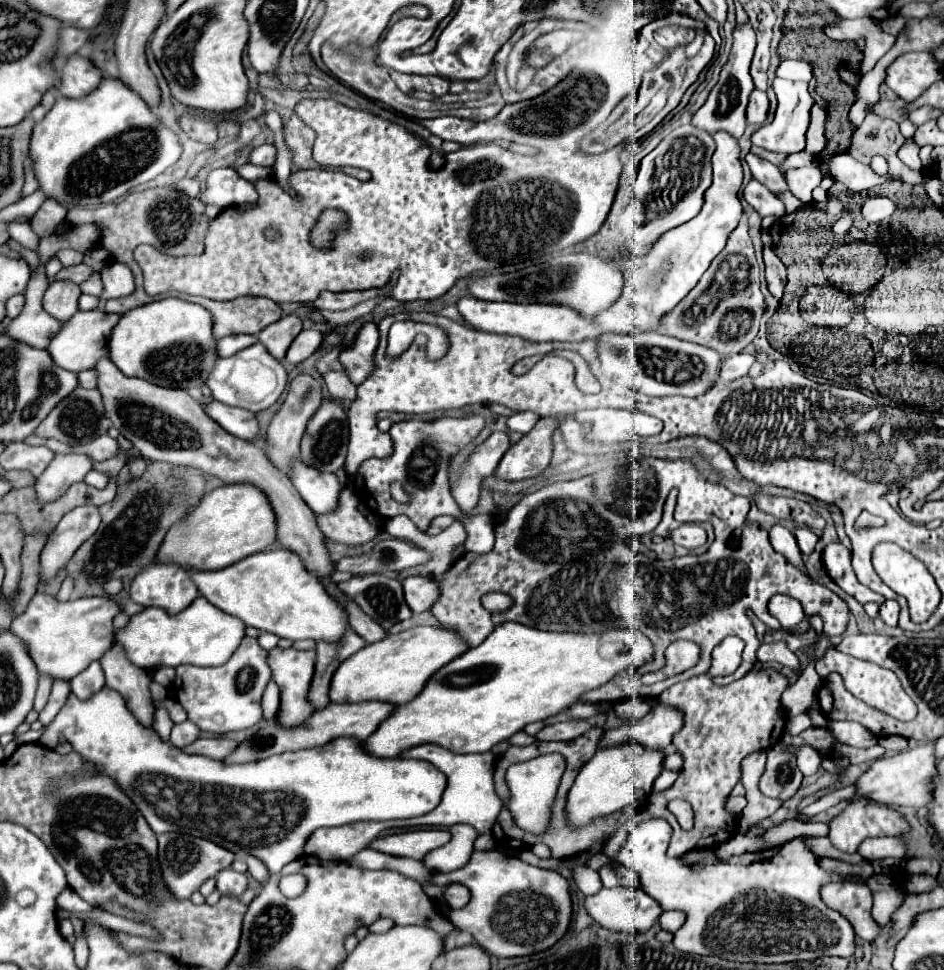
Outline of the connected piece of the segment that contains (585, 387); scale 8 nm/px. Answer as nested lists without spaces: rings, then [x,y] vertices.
[[[557,351],[553,352],[555,355],[561,355],[565,359],[575,365],[575,385],[578,389],[581,389],[583,393],[597,393],[601,390],[601,385],[597,381],[597,377],[591,373],[589,369],[589,363],[575,351]]]

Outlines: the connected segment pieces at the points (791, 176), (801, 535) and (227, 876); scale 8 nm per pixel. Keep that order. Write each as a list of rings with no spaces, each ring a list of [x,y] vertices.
[[[819,167],[791,169],[791,171],[787,171],[785,181],[787,181],[787,185],[789,185],[789,191],[791,191],[801,203],[811,203],[811,191],[813,191],[813,187],[817,187],[819,181],[821,181],[821,169],[819,169]]]
[[[797,527],[797,529],[793,529],[793,535],[795,535],[797,545],[799,545],[799,551],[801,551],[803,555],[813,553],[813,549],[815,549],[815,545],[817,545],[817,539],[819,539],[813,531],[809,531],[809,529],[805,529],[805,527]]]
[[[227,867],[217,875],[217,891],[221,895],[239,897],[245,889],[247,889],[247,875],[245,873],[237,873],[231,867]]]

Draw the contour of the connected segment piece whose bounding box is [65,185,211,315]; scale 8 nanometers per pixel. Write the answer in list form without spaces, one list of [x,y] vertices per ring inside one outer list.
[[[163,185],[163,187],[153,187],[153,189],[139,191],[139,193],[131,193],[121,203],[109,203],[109,205],[93,209],[93,211],[75,207],[75,209],[69,209],[65,219],[67,219],[69,227],[81,227],[87,223],[101,227],[99,247],[109,251],[109,261],[119,261],[133,271],[135,285],[137,285],[135,293],[131,293],[129,297],[123,297],[123,299],[111,299],[105,307],[107,313],[121,313],[121,315],[135,307],[155,301],[155,297],[147,295],[143,289],[141,269],[133,259],[133,249],[141,243],[147,243],[147,245],[153,245],[157,251],[165,251],[167,255],[173,255],[173,257],[201,255],[205,249],[203,237],[205,237],[207,225],[211,221],[205,215],[205,203],[201,203],[197,197],[187,197],[185,193],[177,191],[173,185]]]

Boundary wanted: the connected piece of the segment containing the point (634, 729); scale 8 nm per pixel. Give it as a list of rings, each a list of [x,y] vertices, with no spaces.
[[[655,703],[651,711],[639,719],[637,723],[605,731],[603,741],[599,747],[617,745],[619,741],[643,741],[643,745],[671,745],[675,733],[679,733],[683,727],[683,711],[673,705]]]

